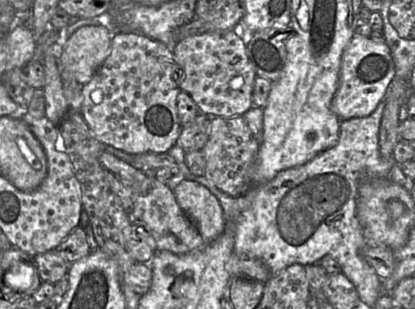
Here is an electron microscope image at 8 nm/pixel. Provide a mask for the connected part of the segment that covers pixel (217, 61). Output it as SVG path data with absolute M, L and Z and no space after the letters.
M234 30L204 32L179 39L172 46L176 63L183 70L180 91L188 93L199 109L209 117L243 116L251 107L256 78L247 52L245 38Z

